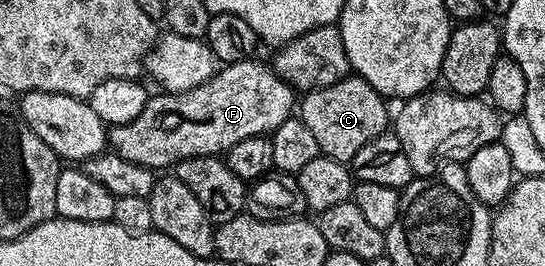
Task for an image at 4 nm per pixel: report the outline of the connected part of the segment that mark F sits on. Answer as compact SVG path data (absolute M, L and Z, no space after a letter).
M245 58L242 62L223 65L213 78L200 87L179 94L158 92L158 95L147 97L144 112L128 124L111 126L108 130L108 146L113 153L132 160L132 164L144 164L155 172L162 172L165 166L177 167L185 158L196 156L225 155L240 140L261 138L273 134L284 120L288 120L296 110L296 91L273 68L273 65L258 62L254 58Z

